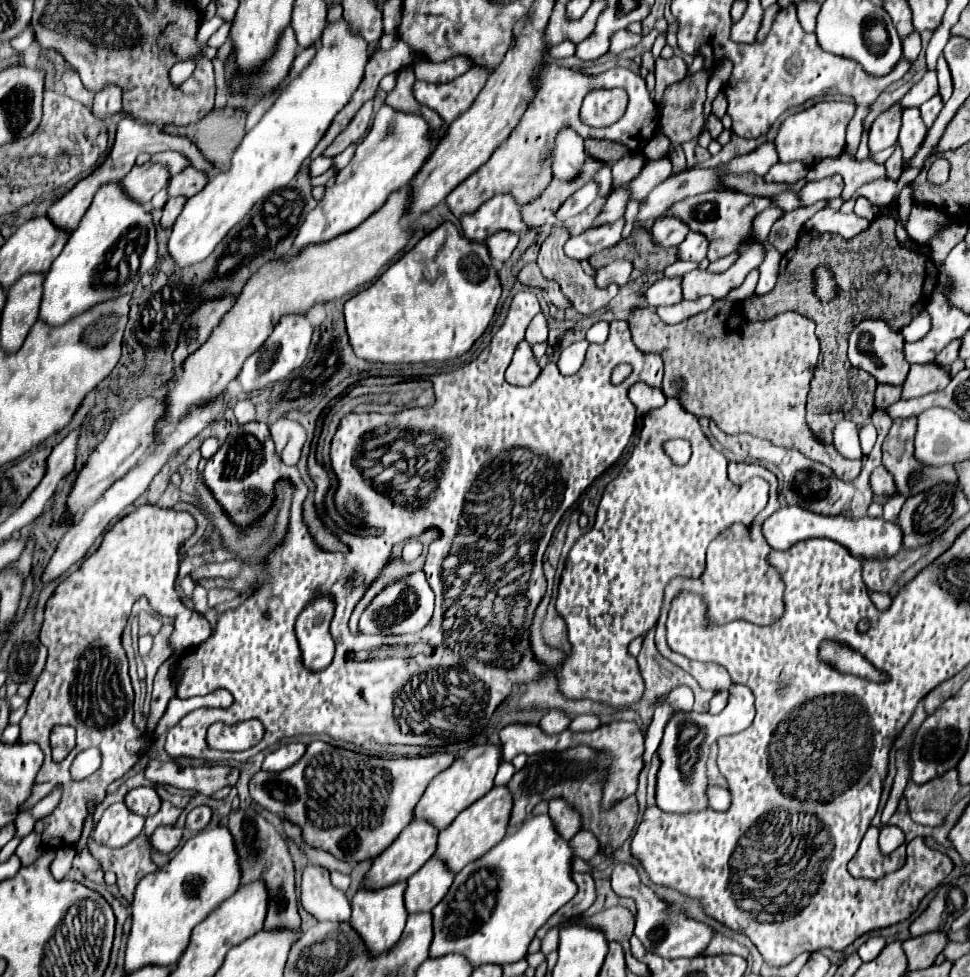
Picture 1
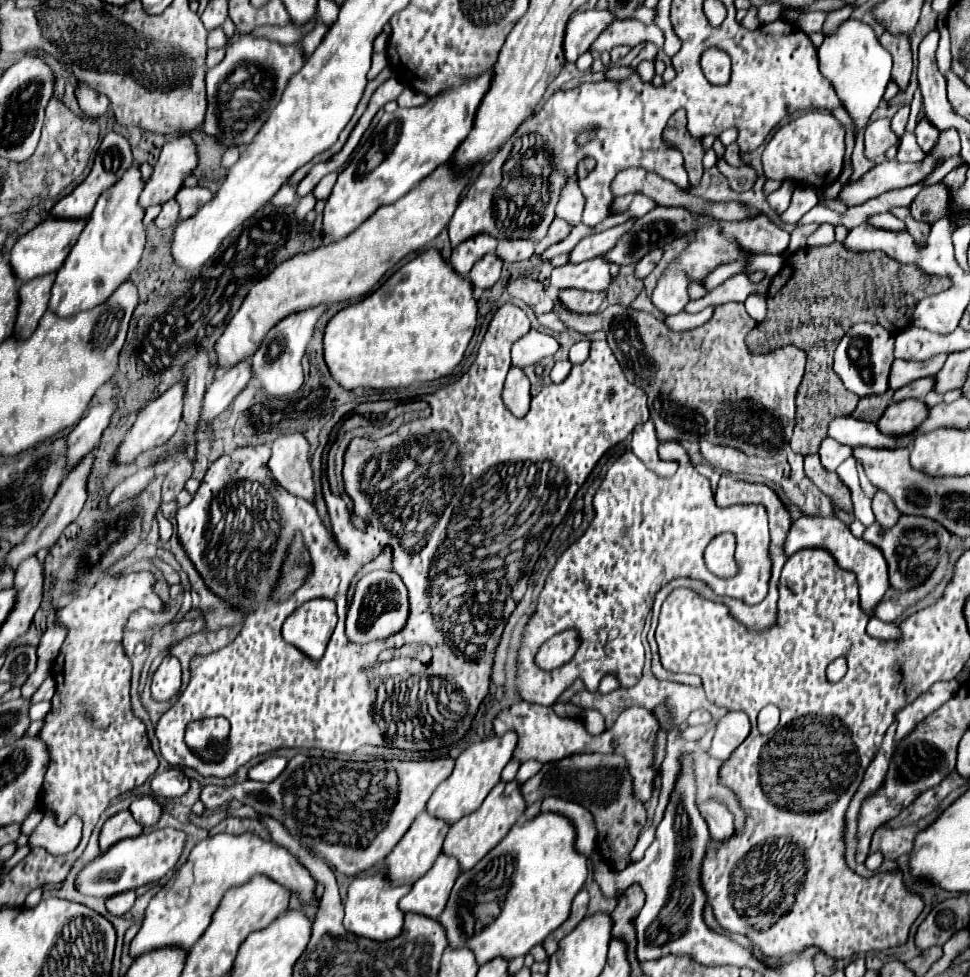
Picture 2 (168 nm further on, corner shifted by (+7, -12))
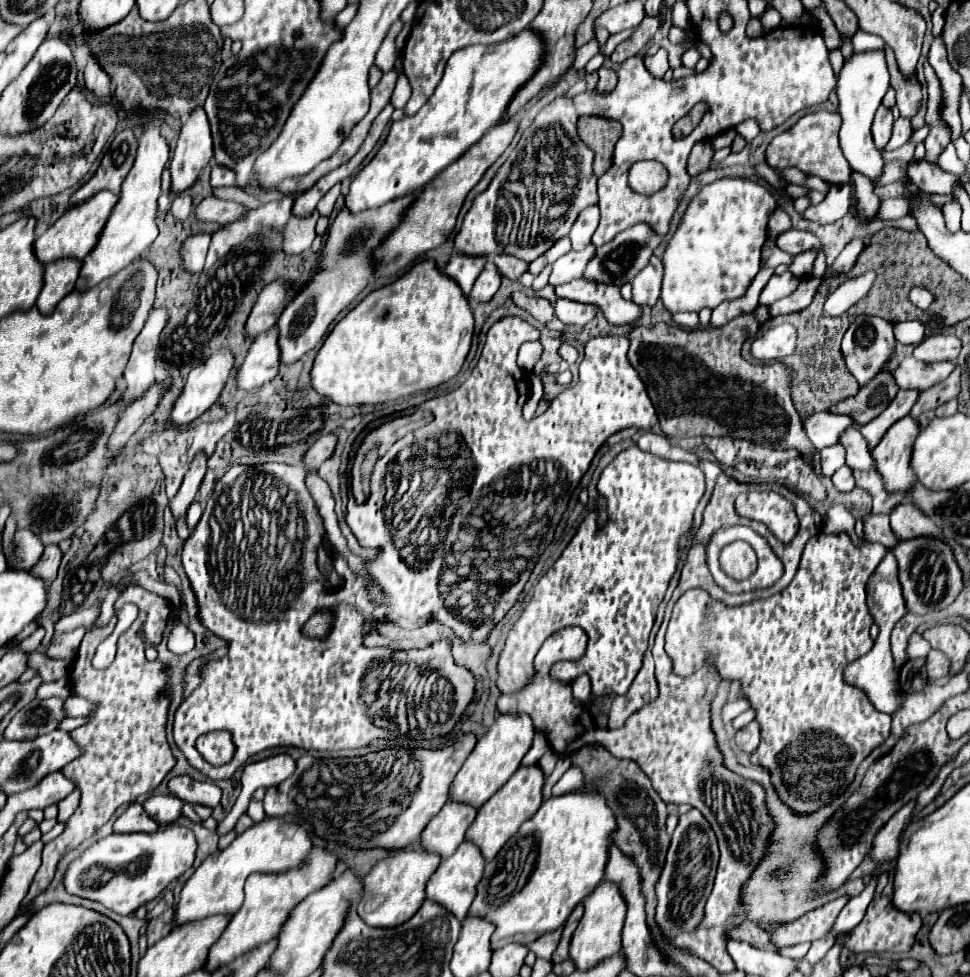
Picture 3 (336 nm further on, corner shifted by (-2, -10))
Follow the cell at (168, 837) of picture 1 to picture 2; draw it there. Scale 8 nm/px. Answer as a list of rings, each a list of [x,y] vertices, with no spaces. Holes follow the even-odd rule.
[[[161,828],[143,832],[135,838],[125,838],[109,848],[109,852],[89,862],[77,876],[77,890],[89,896],[113,896],[125,890],[135,890],[147,882],[161,880],[169,870],[175,868],[185,844],[185,832],[175,828]]]

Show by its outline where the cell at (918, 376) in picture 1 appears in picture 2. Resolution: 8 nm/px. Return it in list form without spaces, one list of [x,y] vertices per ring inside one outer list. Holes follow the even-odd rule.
[[[901,400],[893,402],[881,420],[877,422],[879,430],[885,434],[907,434],[915,430],[927,418],[927,404],[921,400]]]

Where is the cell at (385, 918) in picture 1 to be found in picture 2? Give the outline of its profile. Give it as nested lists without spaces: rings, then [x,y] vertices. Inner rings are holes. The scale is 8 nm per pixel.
[[[379,872],[375,876],[355,878],[349,886],[349,894],[345,898],[345,928],[355,936],[365,936],[369,940],[387,942],[397,938],[403,928],[403,912],[399,910],[399,900],[411,890],[411,886],[389,886],[385,882],[385,874]]]

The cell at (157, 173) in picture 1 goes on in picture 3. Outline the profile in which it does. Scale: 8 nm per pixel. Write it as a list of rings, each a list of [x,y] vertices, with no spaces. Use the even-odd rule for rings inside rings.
[[[202,106],[198,110],[192,110],[190,118],[184,122],[178,144],[174,150],[174,158],[170,164],[170,174],[172,174],[172,192],[180,194],[186,188],[190,188],[202,168],[210,162],[212,158],[212,136],[210,136],[210,126],[206,120],[206,112]]]

